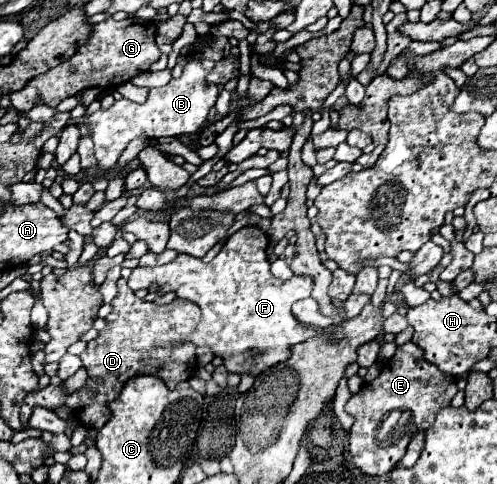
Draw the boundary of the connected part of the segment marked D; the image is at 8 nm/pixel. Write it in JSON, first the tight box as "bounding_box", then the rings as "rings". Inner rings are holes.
{"bounding_box":[73,279,201,429],"rings":[[[127,279],[117,281],[119,295],[111,303],[111,313],[105,317],[107,325],[99,331],[97,339],[87,343],[83,351],[83,367],[89,377],[83,389],[75,391],[83,399],[83,407],[73,411],[73,419],[91,429],[101,429],[109,421],[107,403],[113,401],[123,389],[125,381],[135,375],[155,375],[165,381],[169,389],[175,389],[177,383],[189,379],[195,373],[195,345],[183,343],[177,349],[157,349],[157,335],[191,335],[195,331],[201,311],[195,303],[175,299],[171,305],[155,305],[151,301],[135,297],[127,287]],[[87,385],[93,385],[87,389]]]}

